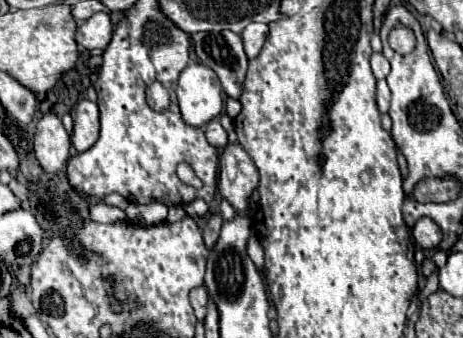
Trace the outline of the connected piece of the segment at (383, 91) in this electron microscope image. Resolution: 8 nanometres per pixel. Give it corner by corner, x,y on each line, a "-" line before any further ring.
377,80
377,108
381,114
385,114
389,110
389,100
391,100
391,92
385,80

